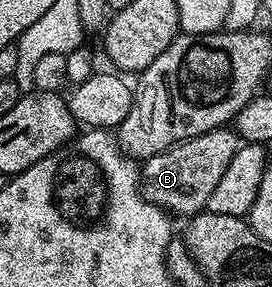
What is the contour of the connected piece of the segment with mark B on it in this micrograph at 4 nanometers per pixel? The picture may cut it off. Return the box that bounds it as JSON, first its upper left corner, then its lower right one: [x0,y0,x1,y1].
[141,127,241,219]

